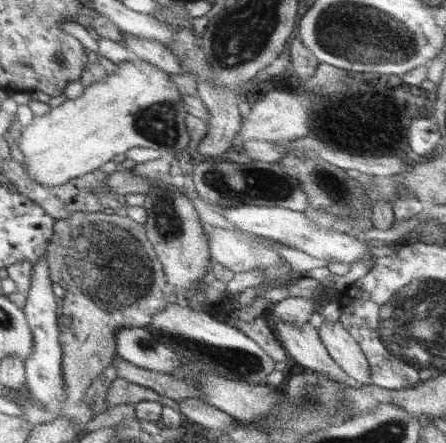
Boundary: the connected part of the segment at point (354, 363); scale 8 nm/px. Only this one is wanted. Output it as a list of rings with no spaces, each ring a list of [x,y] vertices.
[[[323,321],[323,325],[317,331],[317,337],[321,341],[321,345],[325,347],[325,351],[329,353],[329,357],[339,365],[339,369],[351,377],[353,381],[357,381],[361,387],[369,385],[367,381],[367,359],[361,353],[357,341],[341,327],[341,323],[329,323]]]

